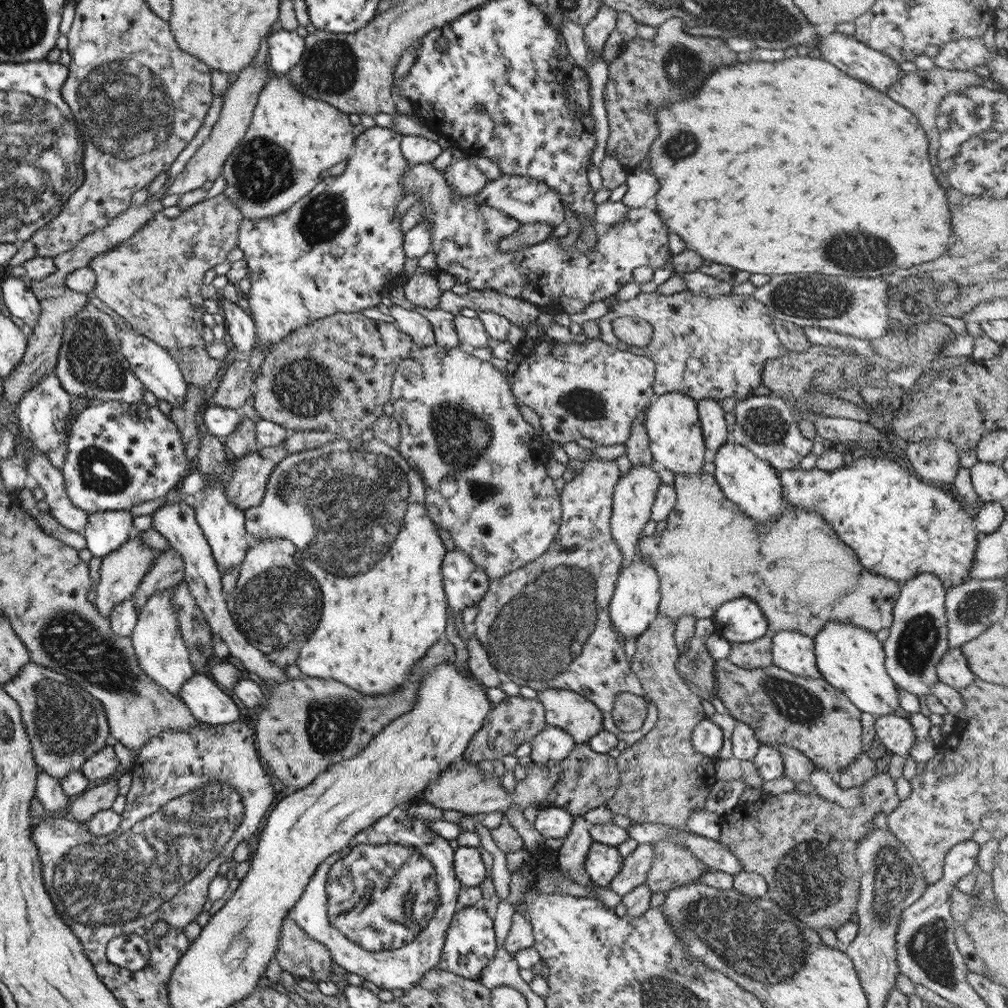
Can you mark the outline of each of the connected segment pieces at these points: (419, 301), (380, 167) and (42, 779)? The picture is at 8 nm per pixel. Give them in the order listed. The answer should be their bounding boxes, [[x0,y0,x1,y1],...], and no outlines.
[[402,272,440,309],[235,126,406,350],[34,768,71,816]]

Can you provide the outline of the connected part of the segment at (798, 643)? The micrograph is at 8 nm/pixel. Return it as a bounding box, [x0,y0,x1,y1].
[770,632,821,678]

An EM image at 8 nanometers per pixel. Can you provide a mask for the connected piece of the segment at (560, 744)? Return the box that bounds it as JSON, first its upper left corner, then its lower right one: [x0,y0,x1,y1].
[529,726,575,765]

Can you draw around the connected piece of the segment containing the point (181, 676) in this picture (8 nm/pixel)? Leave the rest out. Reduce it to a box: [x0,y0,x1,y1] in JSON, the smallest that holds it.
[129,588,195,698]

